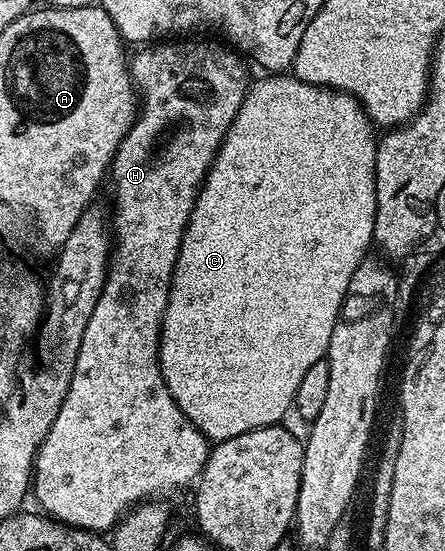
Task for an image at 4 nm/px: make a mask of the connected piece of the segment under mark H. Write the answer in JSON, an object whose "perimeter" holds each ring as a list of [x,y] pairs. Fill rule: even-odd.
{"perimeter":[[[187,38],[182,42],[155,42],[150,46],[136,47],[135,53],[133,51],[130,53],[131,79],[135,81],[138,91],[141,93],[141,107],[131,124],[131,129],[119,143],[119,148],[111,160],[109,169],[109,184],[111,180],[111,192],[115,195],[115,220],[113,216],[113,251],[111,262],[107,266],[107,281],[101,290],[101,298],[97,298],[97,306],[93,306],[93,314],[89,317],[89,326],[85,326],[85,334],[81,338],[81,350],[77,354],[75,373],[69,382],[69,390],[61,402],[57,418],[53,418],[53,426],[49,430],[49,434],[45,434],[39,452],[35,456],[33,500],[35,496],[36,502],[40,504],[38,507],[51,519],[59,520],[63,524],[71,524],[75,528],[83,528],[86,532],[110,533],[115,525],[136,505],[144,501],[163,498],[166,492],[171,492],[174,488],[183,488],[186,484],[188,486],[194,485],[198,481],[199,475],[203,473],[203,467],[207,461],[209,451],[207,437],[201,434],[201,430],[197,430],[197,426],[193,426],[193,422],[189,418],[185,418],[185,414],[181,414],[181,410],[175,405],[165,386],[165,378],[161,374],[161,366],[159,365],[159,331],[163,325],[163,315],[169,298],[177,254],[181,248],[181,238],[187,229],[199,188],[211,168],[211,163],[215,161],[215,155],[223,141],[223,135],[233,122],[237,110],[241,110],[241,102],[247,97],[249,79],[247,80],[247,68],[242,64],[244,61],[238,51],[232,50],[222,43],[219,43],[220,45],[210,44],[207,41],[210,39],[207,38],[199,38],[203,40],[191,39],[195,38]]]}

